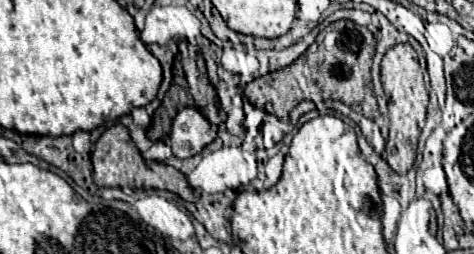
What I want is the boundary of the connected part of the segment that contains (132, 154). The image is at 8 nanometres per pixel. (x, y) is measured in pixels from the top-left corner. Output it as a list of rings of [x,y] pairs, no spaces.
[[[120,122],[114,124],[112,128],[104,130],[102,136],[96,140],[94,152],[92,152],[92,166],[94,166],[94,184],[100,188],[102,186],[120,186],[120,188],[132,189],[170,190],[186,202],[198,202],[198,198],[194,196],[192,188],[186,182],[186,176],[164,162],[147,161],[142,158],[138,148],[134,146],[130,134],[128,134],[128,128]]]

